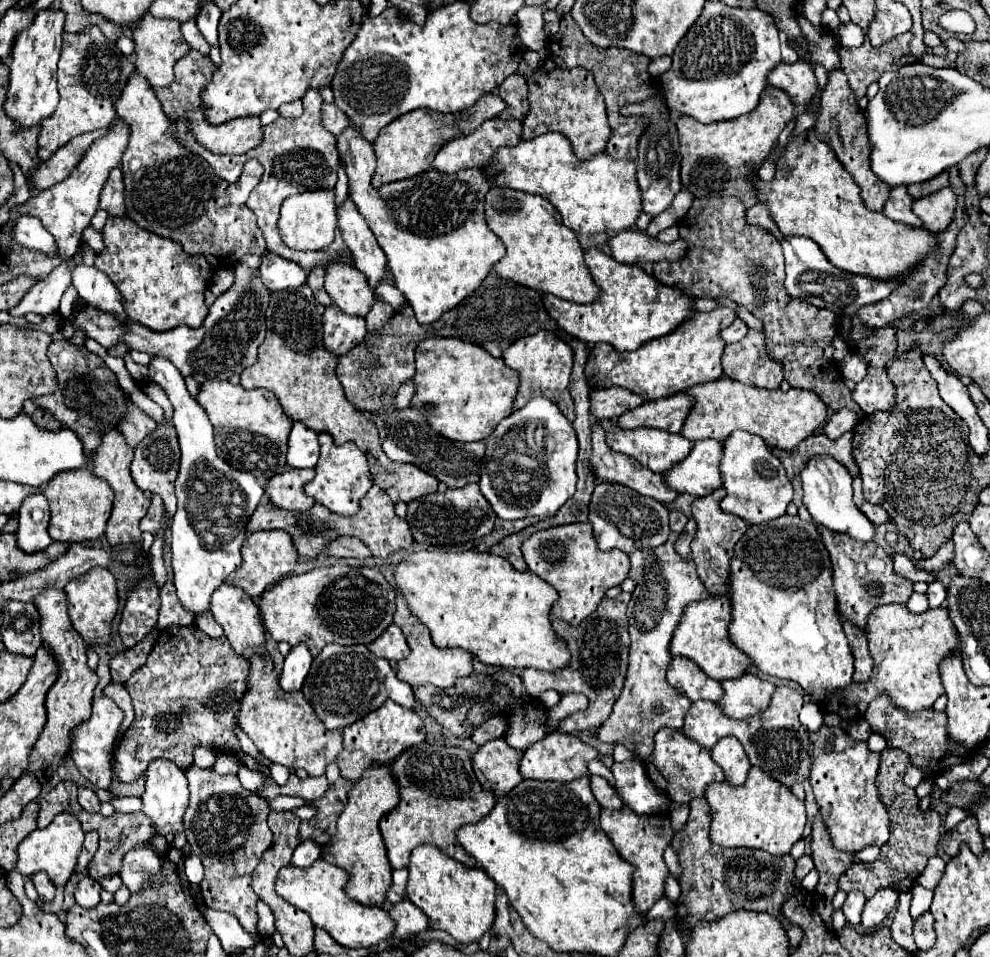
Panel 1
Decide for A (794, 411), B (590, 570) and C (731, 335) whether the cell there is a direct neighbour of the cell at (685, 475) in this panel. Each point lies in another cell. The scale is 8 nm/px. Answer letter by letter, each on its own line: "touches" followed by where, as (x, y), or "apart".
A: touches (709, 438)
B: apart
C: apart

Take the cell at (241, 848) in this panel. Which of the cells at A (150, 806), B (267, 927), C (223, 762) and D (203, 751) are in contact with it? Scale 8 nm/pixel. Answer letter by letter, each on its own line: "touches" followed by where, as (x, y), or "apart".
A: touches (186, 809)
B: touches (257, 916)
C: touches (220, 773)
D: touches (199, 766)

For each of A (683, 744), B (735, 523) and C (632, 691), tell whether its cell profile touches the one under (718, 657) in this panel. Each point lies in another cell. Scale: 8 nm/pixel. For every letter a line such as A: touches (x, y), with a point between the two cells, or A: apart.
A: apart
B: touches (718, 595)
C: touches (679, 620)

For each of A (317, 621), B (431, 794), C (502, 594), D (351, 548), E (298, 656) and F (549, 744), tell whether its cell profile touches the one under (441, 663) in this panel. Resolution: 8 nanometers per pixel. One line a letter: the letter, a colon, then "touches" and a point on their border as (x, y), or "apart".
A: touches (395, 607)
B: apart
C: touches (429, 630)
D: apart
E: apart
F: apart

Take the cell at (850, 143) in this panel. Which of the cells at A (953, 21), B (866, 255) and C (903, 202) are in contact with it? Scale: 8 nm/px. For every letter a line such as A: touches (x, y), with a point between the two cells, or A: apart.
A: apart
B: touches (846, 170)
C: touches (887, 199)

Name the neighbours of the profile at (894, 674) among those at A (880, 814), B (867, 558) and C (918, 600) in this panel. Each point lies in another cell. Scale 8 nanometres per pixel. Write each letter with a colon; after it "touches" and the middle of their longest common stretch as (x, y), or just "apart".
A: touches (834, 713)
B: touches (879, 606)
C: touches (915, 612)

